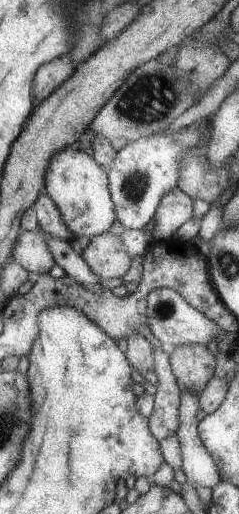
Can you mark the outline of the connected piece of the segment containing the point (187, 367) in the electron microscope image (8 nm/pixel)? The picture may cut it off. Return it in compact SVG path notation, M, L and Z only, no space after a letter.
M185 345L170 349L170 366L181 390L188 390L193 394L201 395L207 382L214 376L216 358L204 345Z

